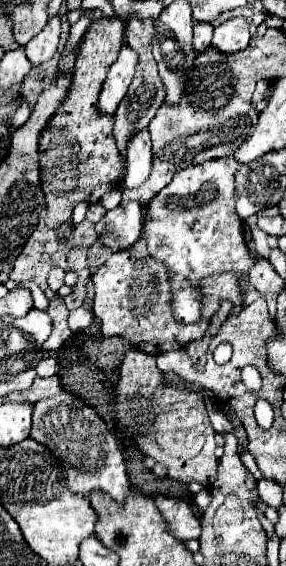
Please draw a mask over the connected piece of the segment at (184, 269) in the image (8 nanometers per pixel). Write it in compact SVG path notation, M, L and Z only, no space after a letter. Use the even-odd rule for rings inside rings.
M233 156L209 160L179 170L149 202L145 232L149 254L169 268L173 316L181 324L201 318L199 282L211 274L247 272L255 260L243 240L243 220L235 212L235 172L241 164Z

